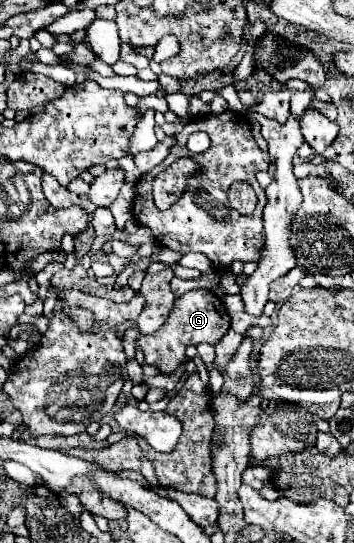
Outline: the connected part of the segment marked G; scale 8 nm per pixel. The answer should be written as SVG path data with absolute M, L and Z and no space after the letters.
M189 290L187 294L175 300L175 306L165 324L159 330L155 330L155 334L139 334L135 344L143 350L147 364L155 366L163 374L171 374L177 368L177 364L185 358L187 346L197 346L201 342L217 344L227 334L229 324L231 320L223 300L217 300L217 296L209 290Z

